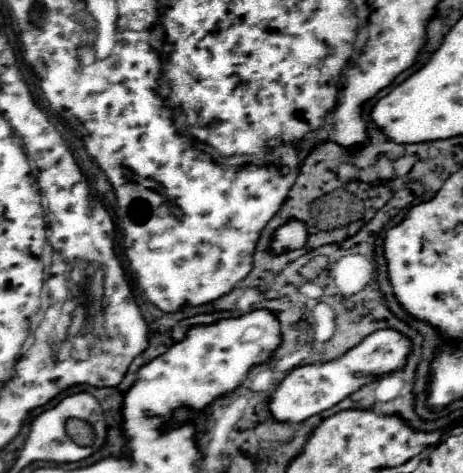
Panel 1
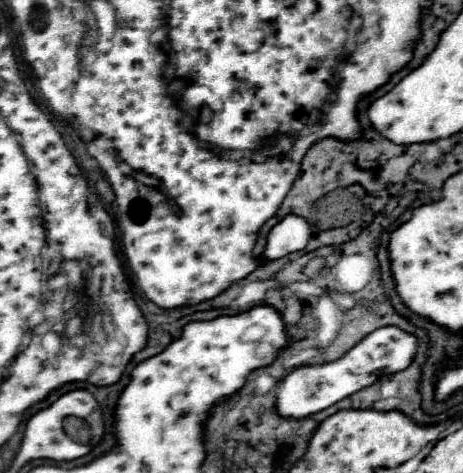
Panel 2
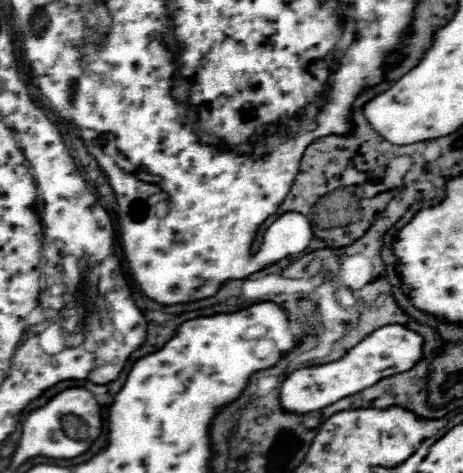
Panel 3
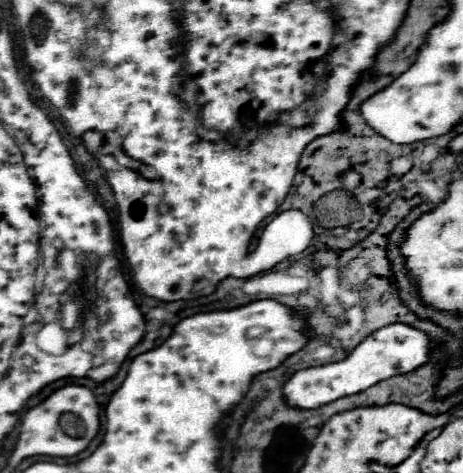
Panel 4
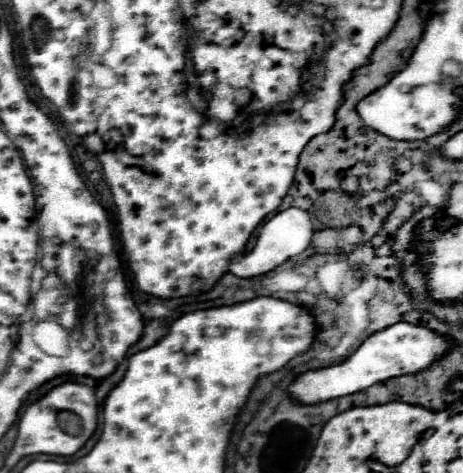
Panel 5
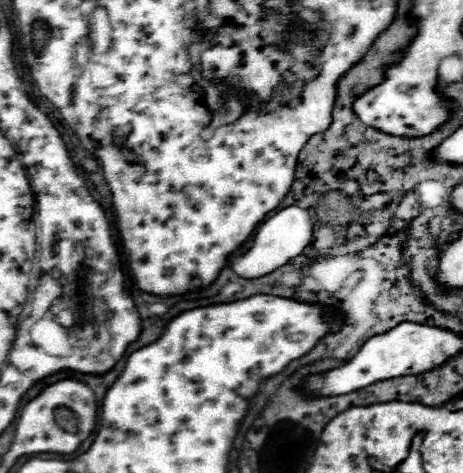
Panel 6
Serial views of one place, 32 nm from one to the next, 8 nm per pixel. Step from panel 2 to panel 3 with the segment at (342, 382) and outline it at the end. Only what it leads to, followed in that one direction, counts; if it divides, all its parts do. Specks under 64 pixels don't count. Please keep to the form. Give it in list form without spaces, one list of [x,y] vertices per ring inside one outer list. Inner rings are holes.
[[[398,324],[382,326],[374,330],[370,336],[366,336],[360,344],[356,344],[340,360],[294,370],[280,386],[280,408],[288,414],[298,414],[298,416],[322,410],[346,396],[352,396],[376,384],[382,378],[410,370],[420,360],[420,356],[422,356],[422,336],[420,334],[404,326],[398,326]]]

